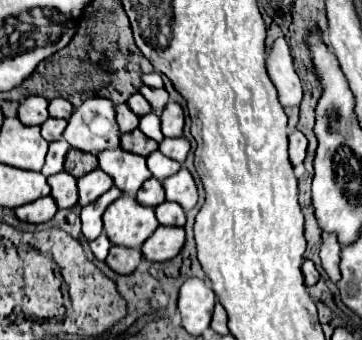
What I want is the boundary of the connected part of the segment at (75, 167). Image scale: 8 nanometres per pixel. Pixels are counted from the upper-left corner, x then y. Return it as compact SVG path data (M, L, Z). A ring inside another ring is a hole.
M71 148L65 156L65 172L75 176L75 178L81 178L83 174L87 174L95 168L97 168L97 156L95 154Z

